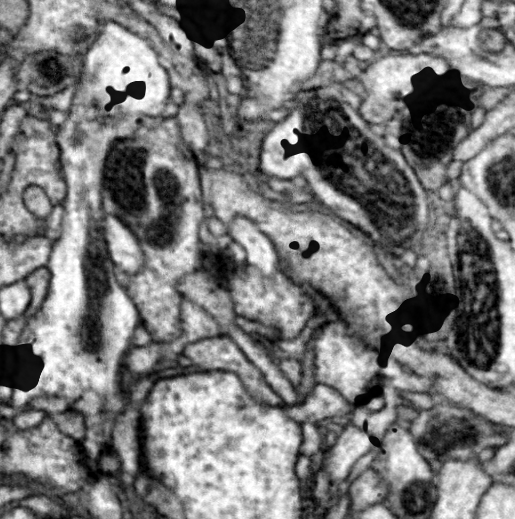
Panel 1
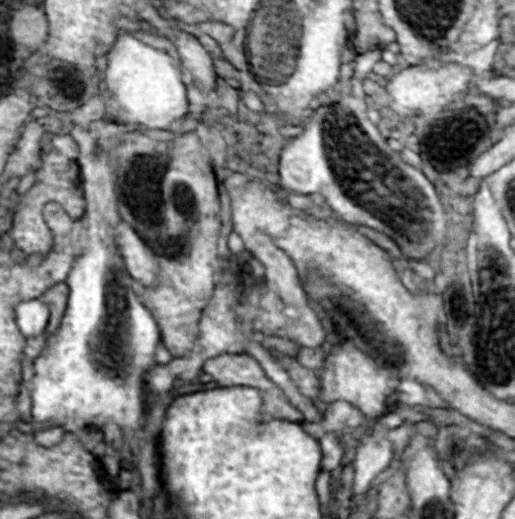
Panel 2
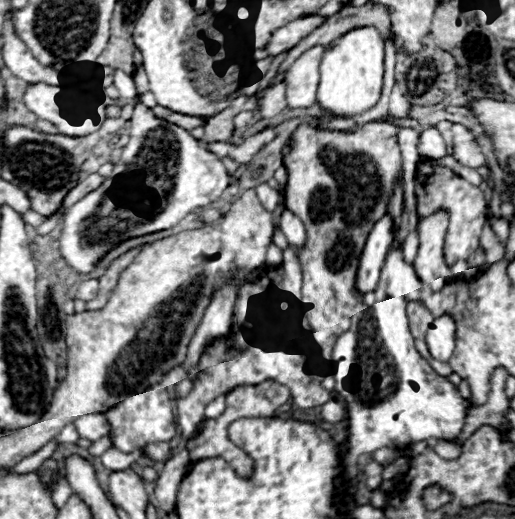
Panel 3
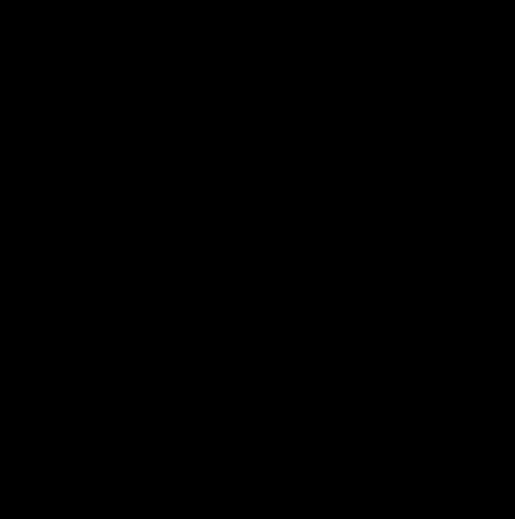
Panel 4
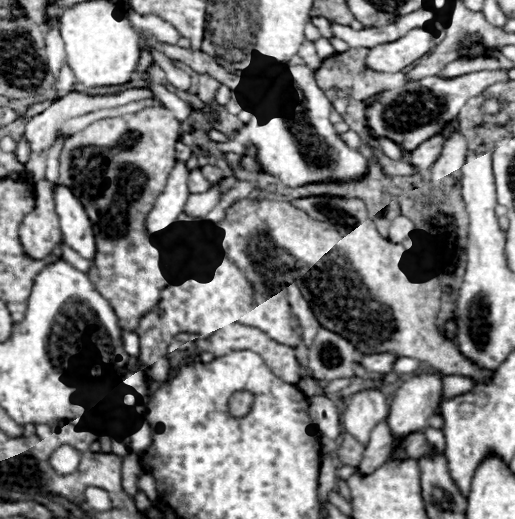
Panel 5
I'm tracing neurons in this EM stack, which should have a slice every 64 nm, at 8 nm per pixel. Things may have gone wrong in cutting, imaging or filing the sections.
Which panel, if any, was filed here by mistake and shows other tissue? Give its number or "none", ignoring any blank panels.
none

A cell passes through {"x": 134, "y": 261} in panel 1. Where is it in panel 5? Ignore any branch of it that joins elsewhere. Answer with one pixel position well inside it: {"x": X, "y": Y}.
{"x": 77, "y": 229}

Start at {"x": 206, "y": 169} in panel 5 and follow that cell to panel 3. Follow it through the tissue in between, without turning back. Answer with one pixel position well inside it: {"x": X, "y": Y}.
{"x": 162, "y": 291}

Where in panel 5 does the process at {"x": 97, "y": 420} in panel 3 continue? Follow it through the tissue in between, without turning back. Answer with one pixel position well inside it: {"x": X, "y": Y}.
{"x": 375, "y": 363}

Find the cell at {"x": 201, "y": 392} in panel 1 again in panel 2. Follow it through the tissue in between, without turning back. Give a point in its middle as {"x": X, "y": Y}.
{"x": 250, "y": 484}

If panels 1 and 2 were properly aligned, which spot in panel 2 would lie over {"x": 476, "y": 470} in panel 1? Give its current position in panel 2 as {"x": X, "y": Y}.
{"x": 495, "y": 486}

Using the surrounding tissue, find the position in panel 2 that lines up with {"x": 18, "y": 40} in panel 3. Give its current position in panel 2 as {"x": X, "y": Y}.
{"x": 479, "y": 13}

